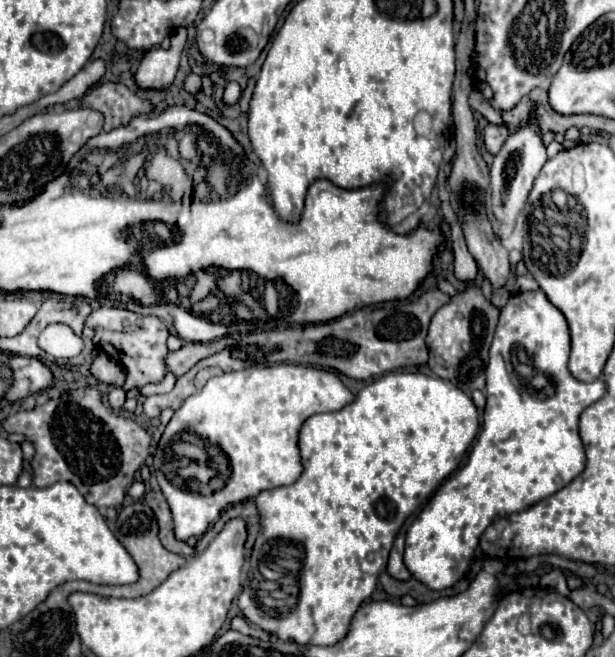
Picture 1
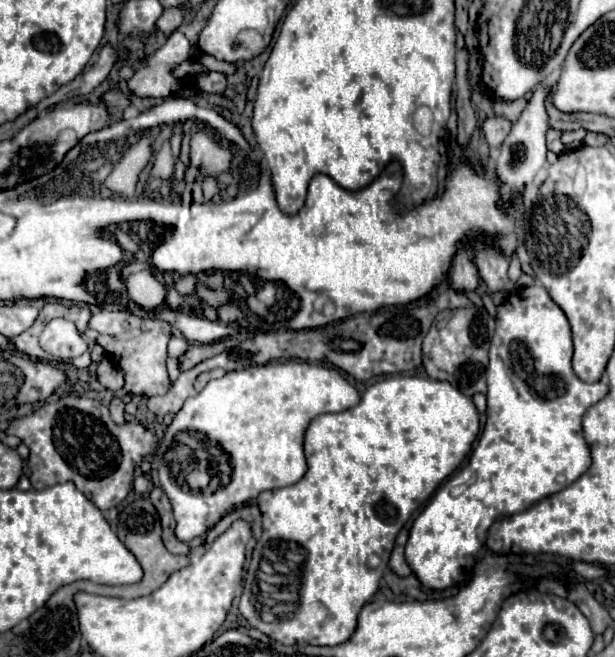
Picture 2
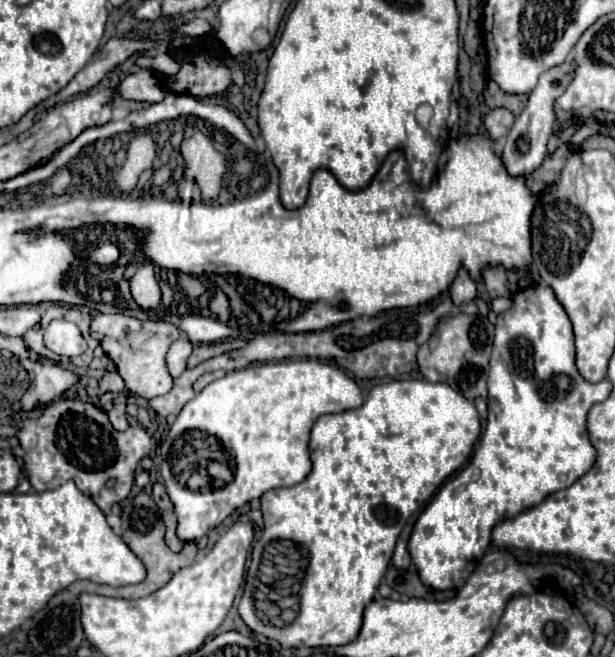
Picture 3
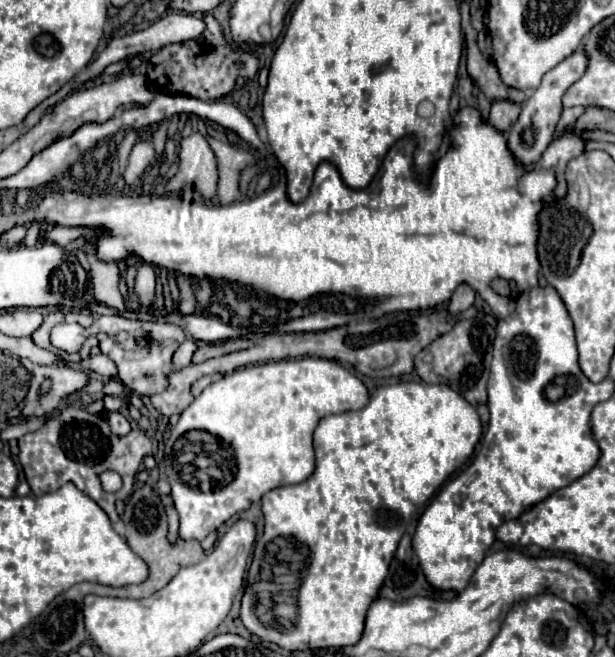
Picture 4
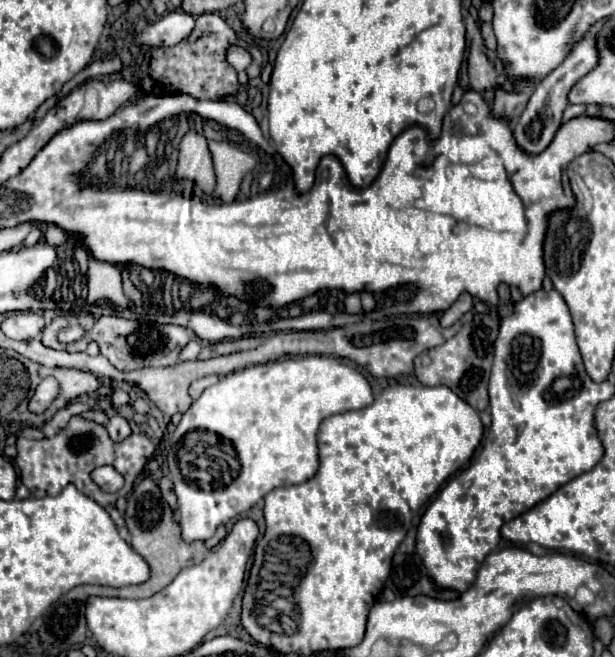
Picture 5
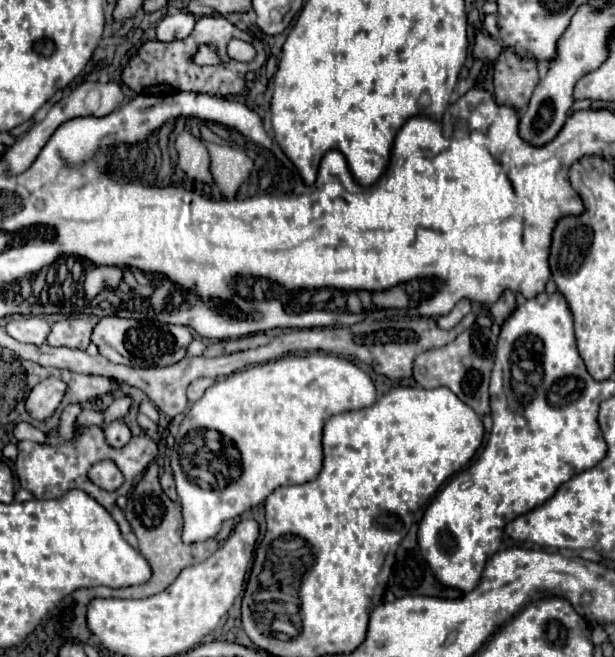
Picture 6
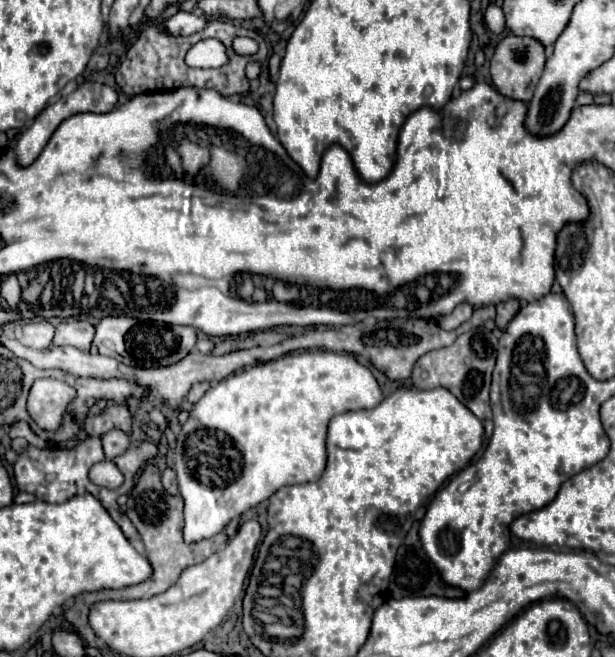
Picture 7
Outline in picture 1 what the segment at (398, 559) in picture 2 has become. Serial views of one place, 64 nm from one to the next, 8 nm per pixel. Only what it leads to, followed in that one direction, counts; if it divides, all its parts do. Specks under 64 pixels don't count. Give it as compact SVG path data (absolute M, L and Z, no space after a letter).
M398 538L394 542L394 548L392 548L390 558L388 558L388 574L396 580L408 580L410 578L410 572L402 562L402 554L404 554L404 540Z

